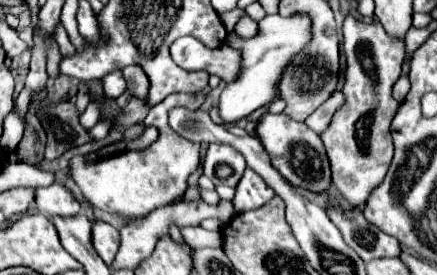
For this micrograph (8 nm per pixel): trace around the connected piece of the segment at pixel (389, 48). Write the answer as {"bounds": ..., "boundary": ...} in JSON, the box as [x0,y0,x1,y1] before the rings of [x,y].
{"bounds":[320,17,404,205],"boundary":[[[346,17],[344,55],[348,69],[342,87],[346,103],[334,115],[330,127],[320,135],[320,139],[328,151],[334,185],[352,205],[364,205],[390,167],[394,153],[390,123],[398,109],[398,101],[392,97],[392,87],[402,73],[404,49],[404,39],[388,35],[382,25],[366,25],[354,17]]]}

